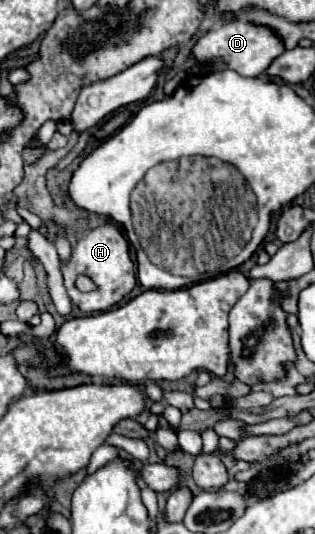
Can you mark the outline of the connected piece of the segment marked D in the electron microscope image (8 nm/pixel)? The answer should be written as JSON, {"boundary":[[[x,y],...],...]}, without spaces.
{"boundary":[[[239,19],[223,23],[219,31],[207,31],[193,47],[193,55],[197,57],[197,61],[209,65],[209,71],[233,69],[243,77],[259,77],[283,51],[283,41],[279,41],[279,37],[271,33],[271,29],[263,29],[263,25],[251,25],[249,21]]]}

